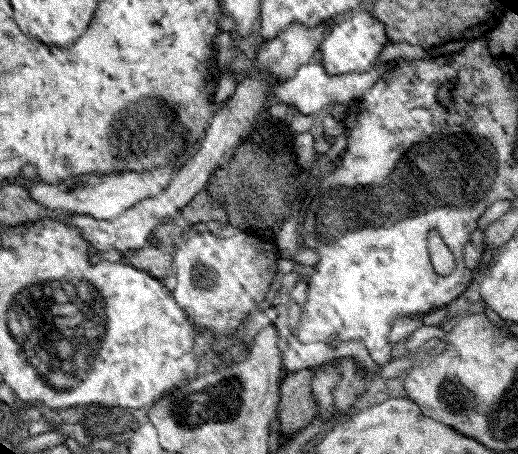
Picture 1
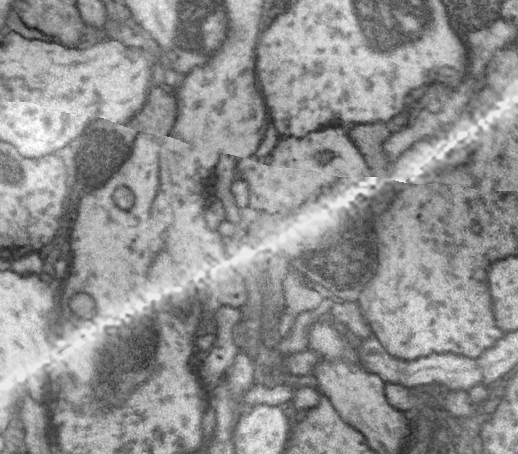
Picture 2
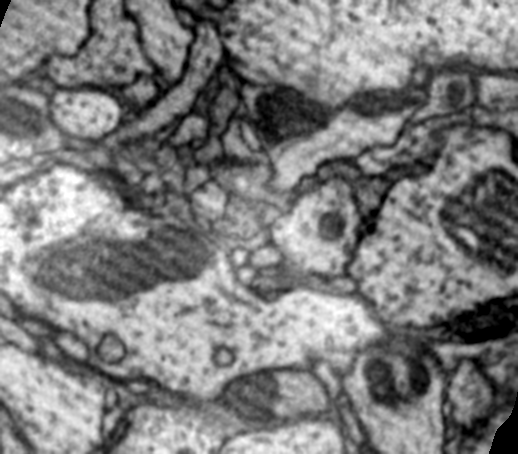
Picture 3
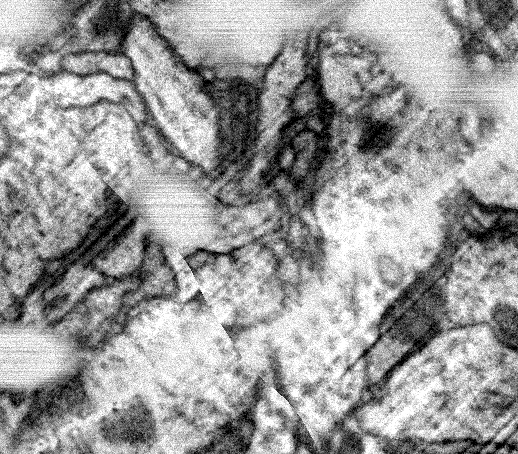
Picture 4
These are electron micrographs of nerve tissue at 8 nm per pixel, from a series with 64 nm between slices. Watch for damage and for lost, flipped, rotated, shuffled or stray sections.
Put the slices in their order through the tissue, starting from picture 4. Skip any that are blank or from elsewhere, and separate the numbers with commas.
4, 2, 3, 1

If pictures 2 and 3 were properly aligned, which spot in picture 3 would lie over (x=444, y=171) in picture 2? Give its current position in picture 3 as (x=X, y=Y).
(x=395, y=87)

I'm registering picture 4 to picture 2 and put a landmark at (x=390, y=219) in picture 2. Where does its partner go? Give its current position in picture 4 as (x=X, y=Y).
(x=94, y=209)

